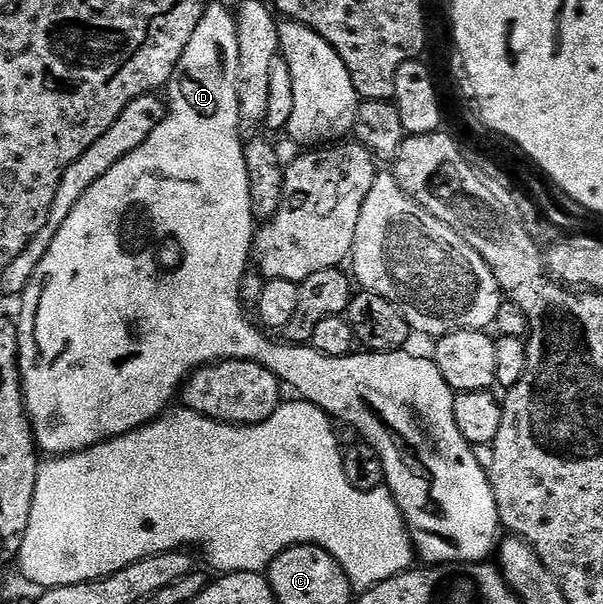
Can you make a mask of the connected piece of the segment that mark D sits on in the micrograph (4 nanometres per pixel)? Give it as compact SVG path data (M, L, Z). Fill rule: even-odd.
M207 16L200 20L200 24L196 28L196 32L192 36L192 40L188 40L188 48L184 48L184 56L178 61L178 67L174 70L174 76L168 83L168 91L170 90L170 102L168 98L168 109L165 118L160 125L152 132L152 136L148 136L148 140L144 140L144 144L140 148L136 148L132 152L128 152L128 156L124 156L124 160L120 160L108 168L108 172L104 172L104 176L100 180L96 180L96 184L92 184L88 188L88 192L84 192L84 196L76 199L72 212L68 216L68 220L64 220L64 224L60 228L60 232L56 232L56 236L52 240L52 244L48 248L48 252L44 252L44 260L40 260L40 264L36 268L36 272L30 281L30 290L42 290L38 294L38 307L34 310L34 326L30 322L24 320L18 322L18 364L22 371L22 397L26 400L26 412L30 416L30 425L34 427L34 440L38 443L38 449L46 456L61 456L63 454L75 454L77 450L86 450L89 446L95 446L106 441L107 438L118 438L121 434L126 434L130 430L138 430L141 426L146 426L149 422L153 422L155 418L163 413L164 408L170 401L175 401L176 395L179 393L180 387L185 383L186 379L199 370L202 366L208 366L212 362L230 362L236 360L244 360L245 362L259 362L264 368L268 368L278 377L279 383L283 387L295 390L299 399L308 401L313 406L318 406L323 412L329 414L331 419L337 420L339 423L356 428L362 434L363 439L374 449L380 456L380 460L384 464L384 476L386 477L384 486L389 490L390 495L394 498L402 518L406 521L407 527L412 534L412 545L419 559L423 558L426 564L457 564L460 562L485 562L495 553L496 547L500 542L500 523L498 520L498 509L496 508L496 498L492 492L492 484L490 483L490 475L487 467L477 458L475 451L470 443L464 440L464 436L460 432L460 428L456 424L456 416L454 415L454 396L455 391L450 389L449 384L444 380L444 376L440 376L440 368L429 357L417 358L414 354L406 354L405 349L391 350L389 354L376 354L373 352L351 352L345 354L343 358L336 356L324 356L319 350L314 349L309 344L287 344L285 341L273 342L253 321L252 323L246 319L247 311L244 309L241 286L242 278L246 275L246 271L252 262L252 251L254 249L254 235L256 233L256 223L252 216L252 200L250 199L250 185L248 184L248 168L246 167L246 151L244 149L244 138L238 135L238 130L242 126L242 117L240 116L240 108L238 107L238 57L240 56L240 48L238 47L238 37L236 36L236 28L226 19L213 18Z

